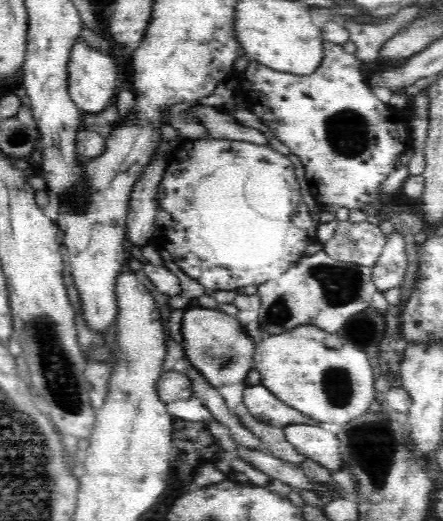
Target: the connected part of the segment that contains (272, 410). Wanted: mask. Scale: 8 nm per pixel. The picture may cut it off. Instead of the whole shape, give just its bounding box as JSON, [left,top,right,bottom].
[242,383,322,430]

